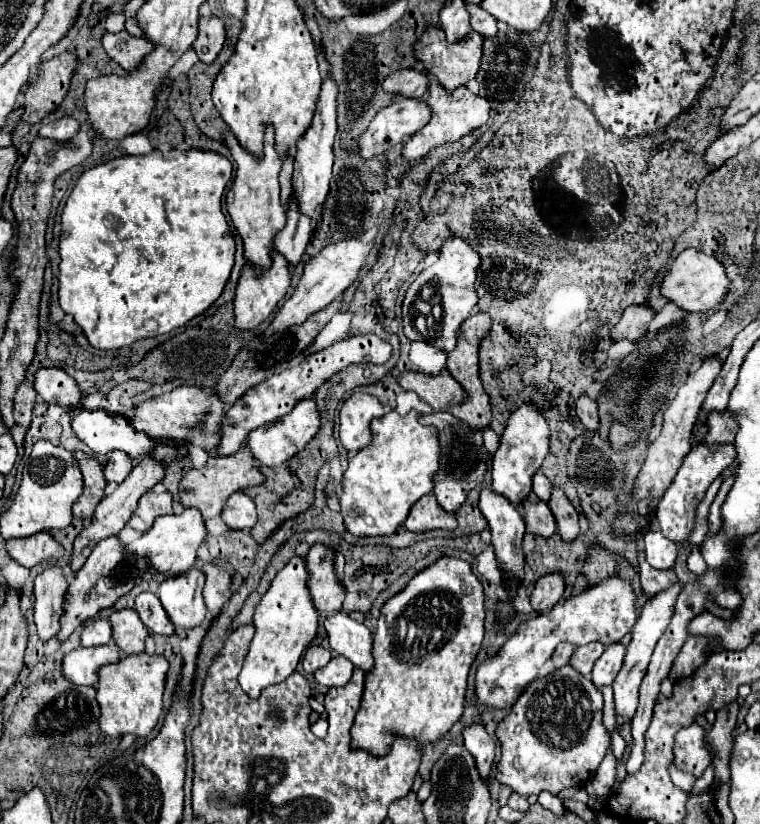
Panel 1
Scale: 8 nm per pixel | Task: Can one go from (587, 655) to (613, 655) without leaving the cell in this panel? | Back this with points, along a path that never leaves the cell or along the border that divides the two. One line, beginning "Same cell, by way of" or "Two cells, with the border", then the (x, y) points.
Two cells, with the border (590, 678), (592, 670), (594, 669), (594, 664), (600, 659), (600, 656), (602, 656), (602, 654), (604, 653), (605, 647)

